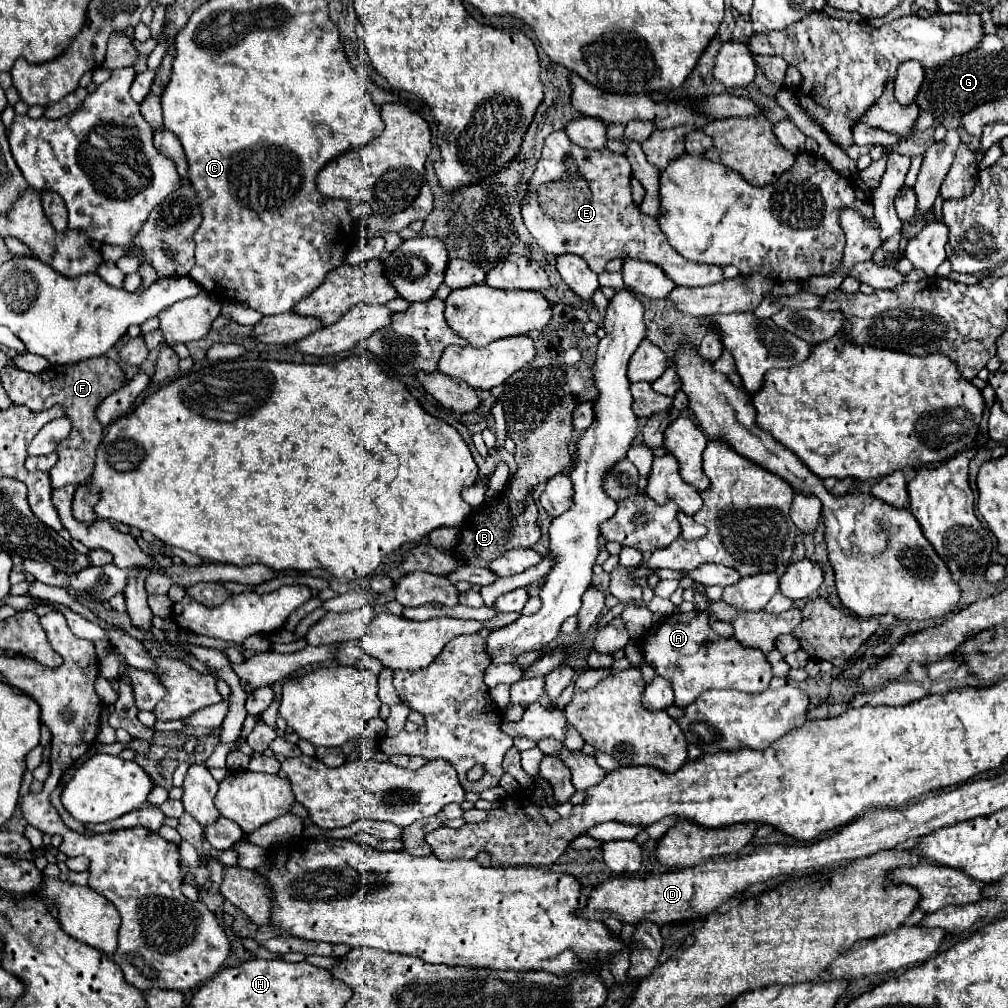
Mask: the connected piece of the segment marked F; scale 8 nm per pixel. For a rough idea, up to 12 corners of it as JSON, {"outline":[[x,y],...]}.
{"outline":[[90,358],[2,382],[34,412],[66,406],[70,440],[56,450],[52,488],[88,484],[104,428],[96,408],[124,386],[114,360]]}

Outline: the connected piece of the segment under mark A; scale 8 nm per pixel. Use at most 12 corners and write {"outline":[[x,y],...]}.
{"outline":[[706,612],[640,638],[686,708],[704,690],[764,692],[764,652],[714,634]]}

